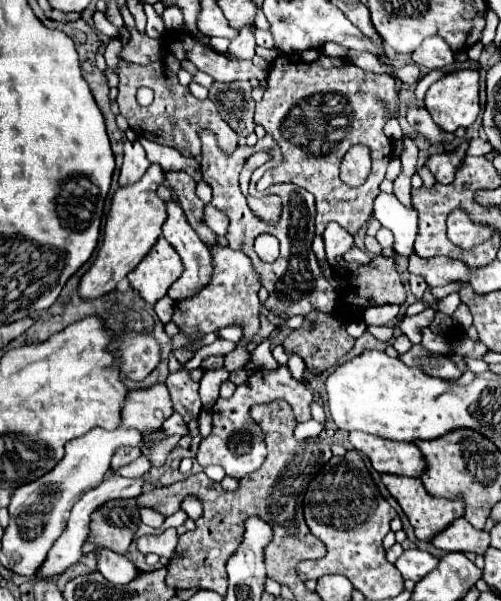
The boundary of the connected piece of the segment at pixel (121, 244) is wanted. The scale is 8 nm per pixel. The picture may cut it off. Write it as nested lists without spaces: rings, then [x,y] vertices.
[[[152,164],[138,184],[124,186],[114,192],[110,210],[106,214],[102,246],[90,270],[80,278],[80,284],[78,284],[80,298],[94,300],[112,292],[116,288],[116,282],[120,282],[130,270],[134,270],[136,264],[146,256],[146,252],[156,244],[158,236],[162,234],[160,230],[162,220],[166,220],[166,206],[156,196],[156,188],[162,184],[162,180],[164,180],[162,168],[158,164]]]

